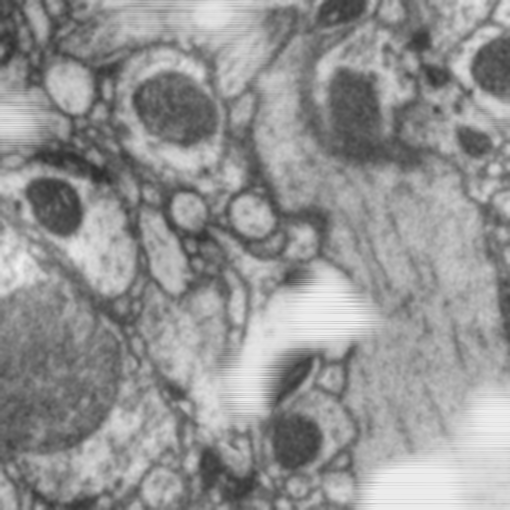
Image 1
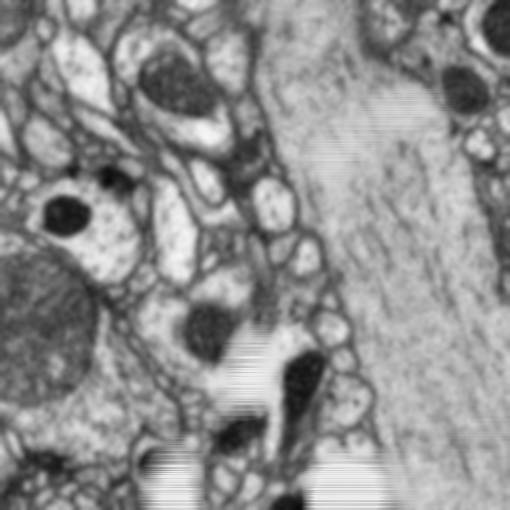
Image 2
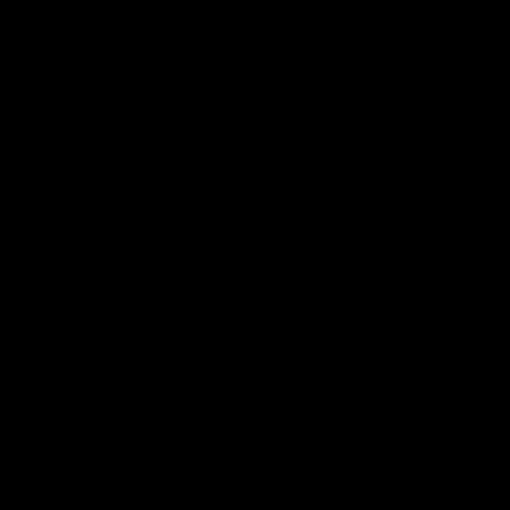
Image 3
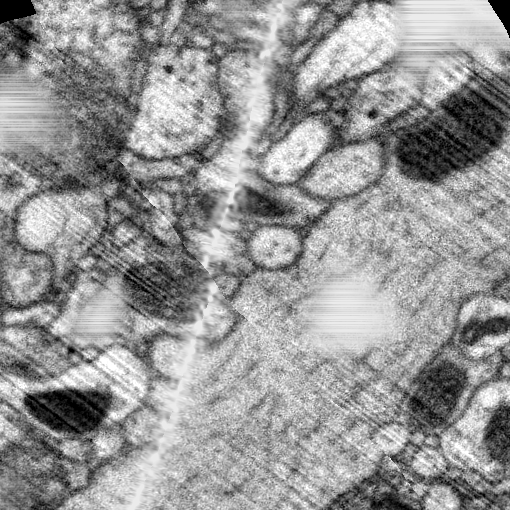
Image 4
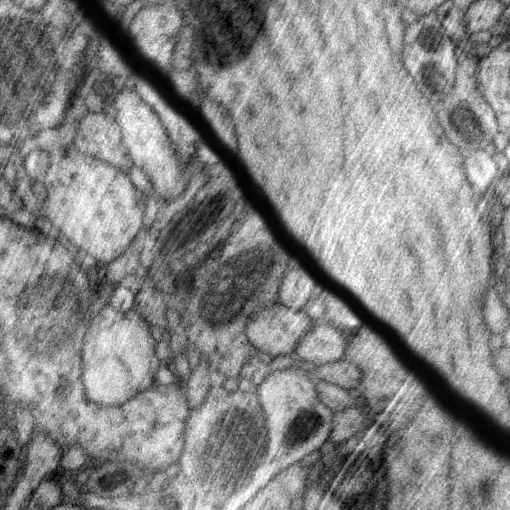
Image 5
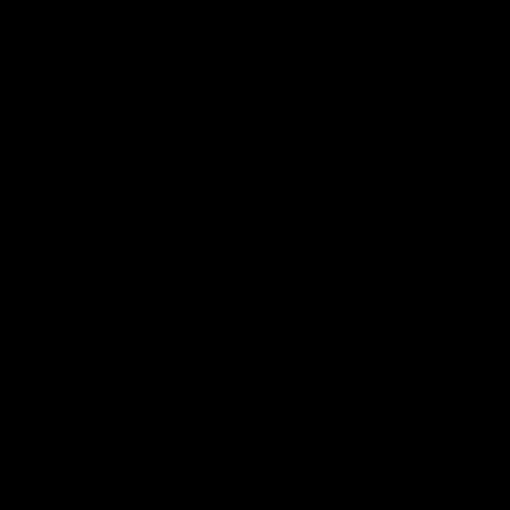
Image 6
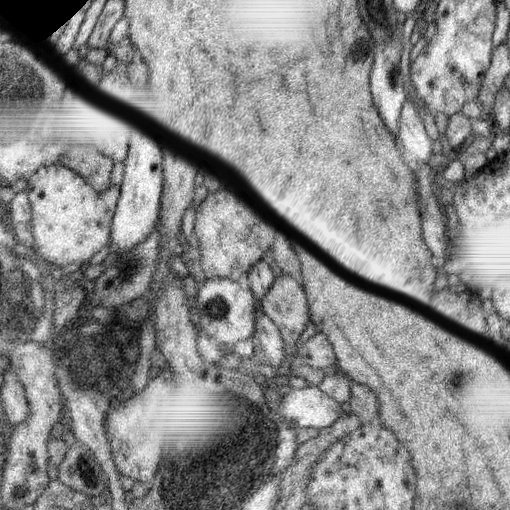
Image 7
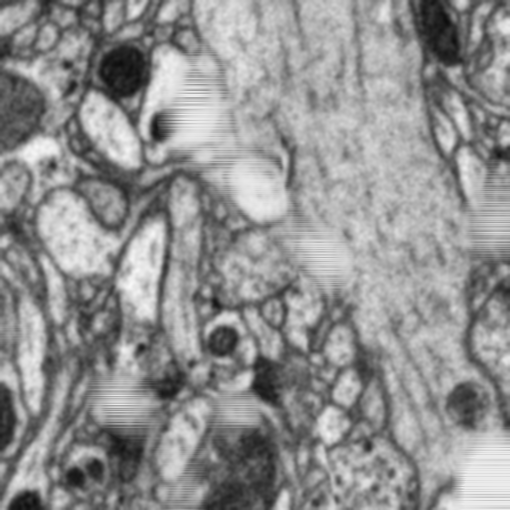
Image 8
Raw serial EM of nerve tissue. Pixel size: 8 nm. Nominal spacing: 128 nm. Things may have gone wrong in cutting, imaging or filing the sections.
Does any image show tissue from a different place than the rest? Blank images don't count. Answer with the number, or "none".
none

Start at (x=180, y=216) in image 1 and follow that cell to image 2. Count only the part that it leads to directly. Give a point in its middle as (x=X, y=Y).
(x=210, y=179)

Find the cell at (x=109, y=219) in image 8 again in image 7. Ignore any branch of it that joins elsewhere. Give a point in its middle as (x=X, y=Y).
(x=87, y=160)

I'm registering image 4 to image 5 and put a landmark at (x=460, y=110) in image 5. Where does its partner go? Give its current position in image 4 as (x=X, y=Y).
(x=446, y=387)

